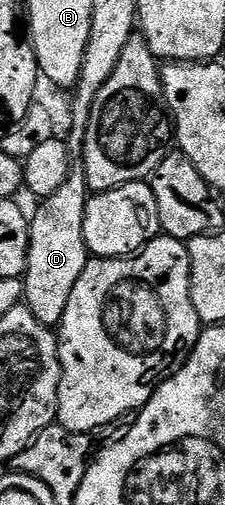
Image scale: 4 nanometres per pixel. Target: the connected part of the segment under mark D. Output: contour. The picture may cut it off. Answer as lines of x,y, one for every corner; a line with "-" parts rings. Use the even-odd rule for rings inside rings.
81,165
70,166
69,176
51,197
40,200
36,205
37,212
31,215
29,225
29,260
23,276
23,303
43,321
43,325
56,328
60,324
63,313
67,309
67,301
71,301
71,289
75,289
75,281
83,273
83,269
91,262
91,256
83,237
83,217
85,216
85,200
90,194
89,185
85,182
85,168

